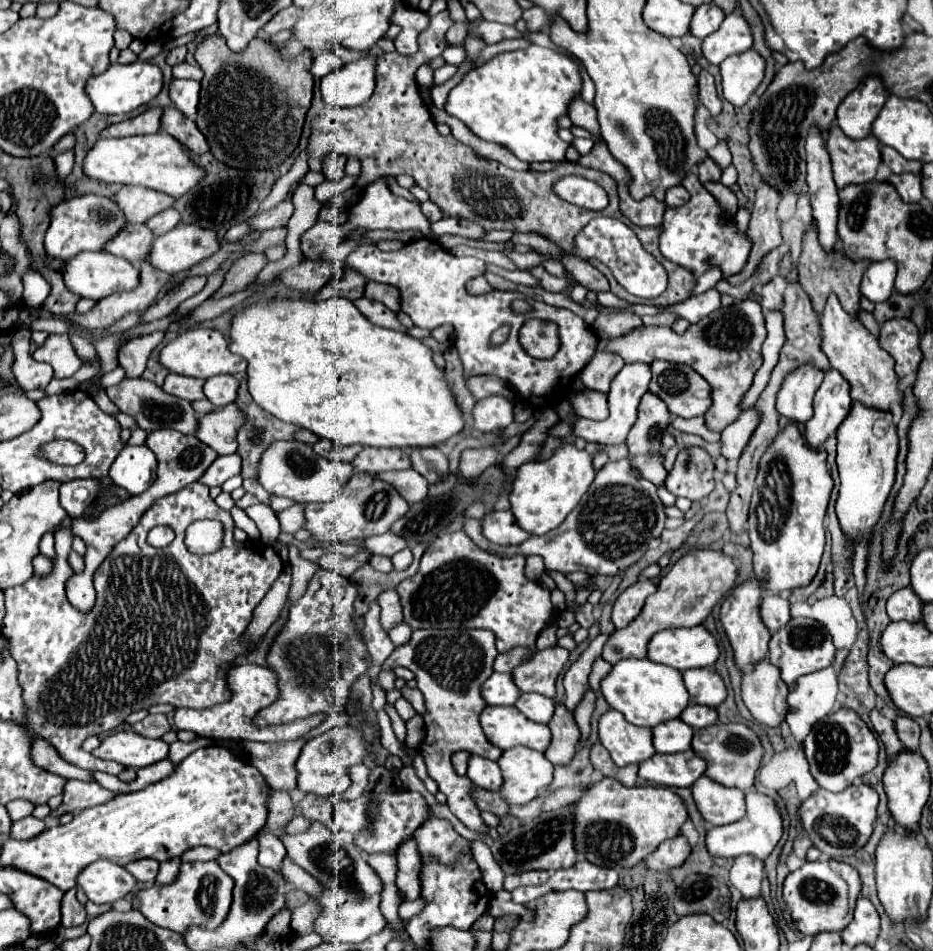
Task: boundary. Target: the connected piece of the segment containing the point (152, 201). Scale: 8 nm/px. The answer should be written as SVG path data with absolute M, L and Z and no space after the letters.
M125 185L115 193L115 203L123 211L127 223L145 223L151 215L157 215L163 209L169 209L175 201L173 197L147 189Z

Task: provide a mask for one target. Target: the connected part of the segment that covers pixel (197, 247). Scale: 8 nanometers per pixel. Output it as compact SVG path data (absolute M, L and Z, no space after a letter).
M177 225L165 235L159 235L147 255L147 263L169 275L189 269L201 259L219 251L215 231L201 231L201 227Z

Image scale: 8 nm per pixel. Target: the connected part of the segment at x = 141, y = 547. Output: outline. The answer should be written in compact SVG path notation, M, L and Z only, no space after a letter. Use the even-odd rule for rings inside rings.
M191 483L191 485L187 485L187 487L185 487L185 489L183 489L183 491L177 491L177 493L173 493L173 495L167 495L167 497L163 497L163 499L159 499L159 501L157 501L157 503L155 503L155 505L153 505L153 507L151 507L151 509L147 509L147 511L145 511L145 515L143 515L143 517L141 517L141 521L139 521L139 523L137 523L137 527L135 527L135 529L133 529L133 531L131 531L131 533L129 533L129 535L127 535L127 537L125 537L125 539L123 539L123 541L119 541L119 543L117 543L117 545L115 545L115 547L113 547L113 551L111 551L111 555L109 555L109 557L107 557L107 559L105 559L105 561L103 561L103 563L101 563L101 565L99 565L99 569L97 569L97 571L95 571L95 589L97 589L97 603L95 603L95 607L93 607L93 609L91 609L91 611L89 611L89 613L81 613L81 611L75 611L75 609L73 609L73 607L71 607L71 603L69 603L69 601L67 601L67 597L65 597L65 583L67 583L67 581L69 581L69 577L71 577L71 575L73 575L73 569L71 569L71 565L69 565L69 561L67 561L67 559L69 559L69 553L71 553L71 543L73 543L73 533L71 533L71 529L59 529L59 531L57 531L57 533L55 533L55 553L57 553L57 555L55 555L55 563L53 563L53 571L51 571L51 575L47 575L47 577L45 577L45 579L39 579L39 577L35 577L35 575L33 575L33 577L31 577L31 581L27 581L27 583L23 583L23 585L19 585L19 587L11 587L11 589L7 589L7 591L5 591L5 609L7 609L7 615L5 615L5 619L3 619L3 635L5 635L5 637L7 637L7 639L9 639L9 641L11 641L11 655L13 655L13 659L15 659L15 661L17 661L17 665L19 665L19 683L21 683L21 687L23 687L23 699L25 699L25 703L27 703L27 707L29 707L29 711L27 711L27 717L29 717L29 719L27 719L27 725L29 725L29 731L31 731L31 733L33 733L33 735L39 735L39 737L43 737L43 739L46 739L46 740L47 740L47 742L48 742L48 743L51 743L51 745L52 745L52 746L53 746L53 747L55 747L55 749L56 749L56 750L57 750L57 751L59 751L59 755L61 755L61 757L63 757L63 759L65 759L65 761L69 761L69 763L73 763L73 765L77 765L77 767L81 767L81 765L83 765L83 767L85 767L85 769L93 769L93 771L101 771L101 772L104 772L104 773L111 773L111 775L119 775L119 773L121 773L121 772L122 772L122 771L123 771L123 770L124 770L124 769L125 769L125 767L124 767L124 766L123 766L123 765L121 765L121 764L119 764L119 763L117 763L117 762L115 762L115 761L105 761L105 760L101 760L101 759L98 759L98 758L96 758L96 757L94 757L94 756L93 756L93 755L92 755L92 754L91 754L91 753L89 753L89 752L86 752L86 751L84 751L84 750L83 750L83 749L82 749L82 747L81 747L81 746L82 746L82 743L83 743L83 741L85 741L85 739L87 739L87 737L89 737L89 735L95 735L95 733L99 733L99 731L111 731L111 729L115 729L115 727L117 727L117 725L121 725L121 723L123 723L123 721L125 721L125 717L127 717L127 715L129 715L129 713L133 713L133 711L139 711L139 709L149 709L149 707L151 707L151 705L157 705L157 703L169 703L169 705L173 705L173 707L175 707L175 709L181 709L181 707L191 707L191 709L207 709L207 707L213 707L213 705L219 705L219 703L225 703L225 701L227 701L227 699L231 699L231 691L229 691L229 687L227 687L227 673L229 673L229 669L231 669L231 667L233 667L233 665L235 665L235 663L237 663L237 659L241 659L241 657L245 657L245 655L249 655L249 653L251 653L251 651L253 651L253 649L255 649L255 647L253 647L253 645L249 645L249 647L247 647L247 645L245 645L245 643L243 643L243 635L245 635L245 631L247 631L247 627L249 627L249 623L251 623L251 621L253 621L253 611L255 611L255 607L257 607L257 605L259 605L259 603L261 603L261 599L263 599L263 597L265 597L265 595L267 595L267 591L269 591L269 589L271 589L271 585L273 585L273 581L275 581L275 579L277 579L277 577L279 577L279 573L281 573L281 571L283 571L283 561L281 561L281 557L279 557L279 555L277 555L277 551L275 551L275 549L273 549L273 547L271 547L271 545L265 545L265 543L261 543L261 541L245 541L245 543L237 543L237 541L235 541L235 539L233 539L233 531L231 531L231 515L229 515L229 513L227 513L227 511L223 511L223 509L221 509L221 507L217 507L217 503L215 503L215 501L213 501L213 499L211 499L211 497L209 497L209 489L207 489L207 487L203 487L203 485L201 485L201 483ZM193 519L217 519L217 521L221 521L221 523L223 523L223 533L225 533L225 535L223 535L223 547L221 547L221 549L219 549L219 551L215 551L215 553L209 553L209 555L195 555L195 553L191 553L191 551L189 551L189 549L187 549L187 545L185 545L185 529L187 529L187 527L189 527L189 525L191 525L191 521L193 521ZM159 523L165 523L165 525L169 525L169 527L171 527L171 529L173 529L173 531L175 531L175 539L173 539L173 543L171 543L171 545L167 545L167 547L163 547L163 549L155 549L155 547L151 547L151 545L149 545L149 543L147 543L147 533L149 533L149 529L153 529L153 527L155 527L155 525L159 525Z

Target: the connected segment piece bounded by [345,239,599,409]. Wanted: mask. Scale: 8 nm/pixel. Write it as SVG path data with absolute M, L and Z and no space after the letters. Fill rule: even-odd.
M417 239L407 243L399 251L387 253L379 251L375 243L359 243L357 249L345 259L345 267L359 271L369 281L397 287L401 291L401 311L405 311L417 327L435 329L445 323L453 325L453 345L463 363L465 377L469 379L473 375L497 375L499 379L511 383L529 407L535 405L533 409L555 407L557 403L567 399L571 383L583 371L587 361L591 361L599 343L593 329L569 309L537 303L533 305L533 313L513 315L509 305L519 295L511 295L511 291L491 289L489 293L479 297L469 295L465 288L466 282L484 274L486 265L475 257L457 257L433 239ZM531 317L553 321L559 329L561 347L551 359L535 359L519 343L519 329ZM503 323L511 325L509 339L501 345L493 345L491 333Z

